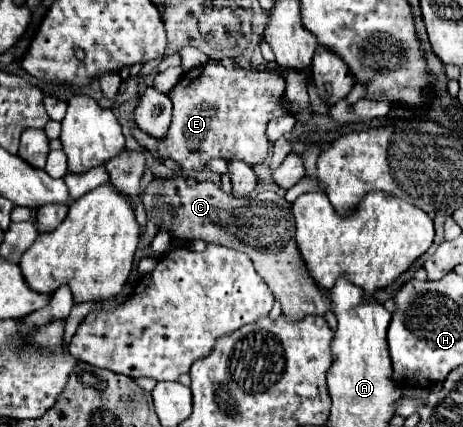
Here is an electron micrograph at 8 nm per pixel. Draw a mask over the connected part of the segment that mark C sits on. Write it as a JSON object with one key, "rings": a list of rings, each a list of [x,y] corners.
{"rings":[[[178,175],[168,179],[154,179],[146,185],[142,197],[146,213],[156,207],[158,195],[164,197],[160,207],[160,231],[170,233],[176,239],[202,239],[206,243],[226,245],[246,253],[252,259],[258,275],[282,305],[282,315],[288,321],[300,321],[308,315],[324,317],[328,311],[332,311],[330,299],[322,293],[322,289],[318,289],[314,279],[310,279],[298,255],[294,241],[292,205],[284,197],[272,193],[270,201],[262,199],[262,195],[238,199],[234,195],[222,193],[214,183],[196,183],[194,187],[188,187],[186,179]]]}

